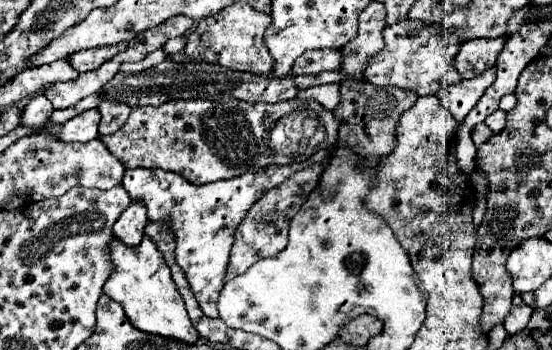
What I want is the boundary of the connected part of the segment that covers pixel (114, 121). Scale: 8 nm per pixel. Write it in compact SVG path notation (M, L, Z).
M102 101L98 105L102 121L100 121L100 135L108 135L108 133L116 133L128 119L130 115L130 105L126 103L118 103L118 101Z

